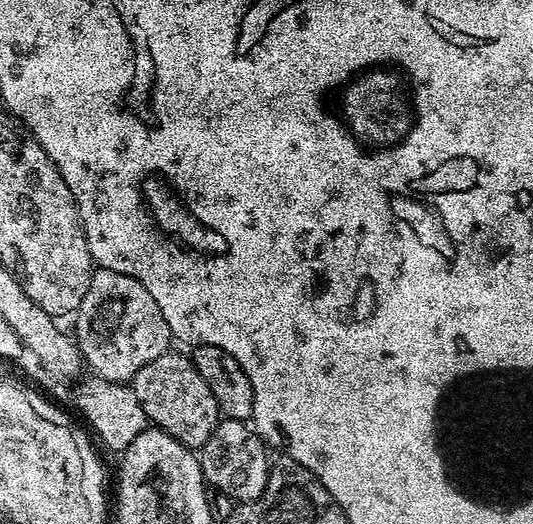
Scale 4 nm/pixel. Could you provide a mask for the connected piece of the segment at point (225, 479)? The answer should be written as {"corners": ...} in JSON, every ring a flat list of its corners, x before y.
{"corners":[[218,420,215,431,211,431,211,439,201,446,199,460,201,473,205,476,206,486,210,490,218,489,233,503,254,501,263,495,263,487,267,487,271,460,267,454,267,446,246,422]]}

